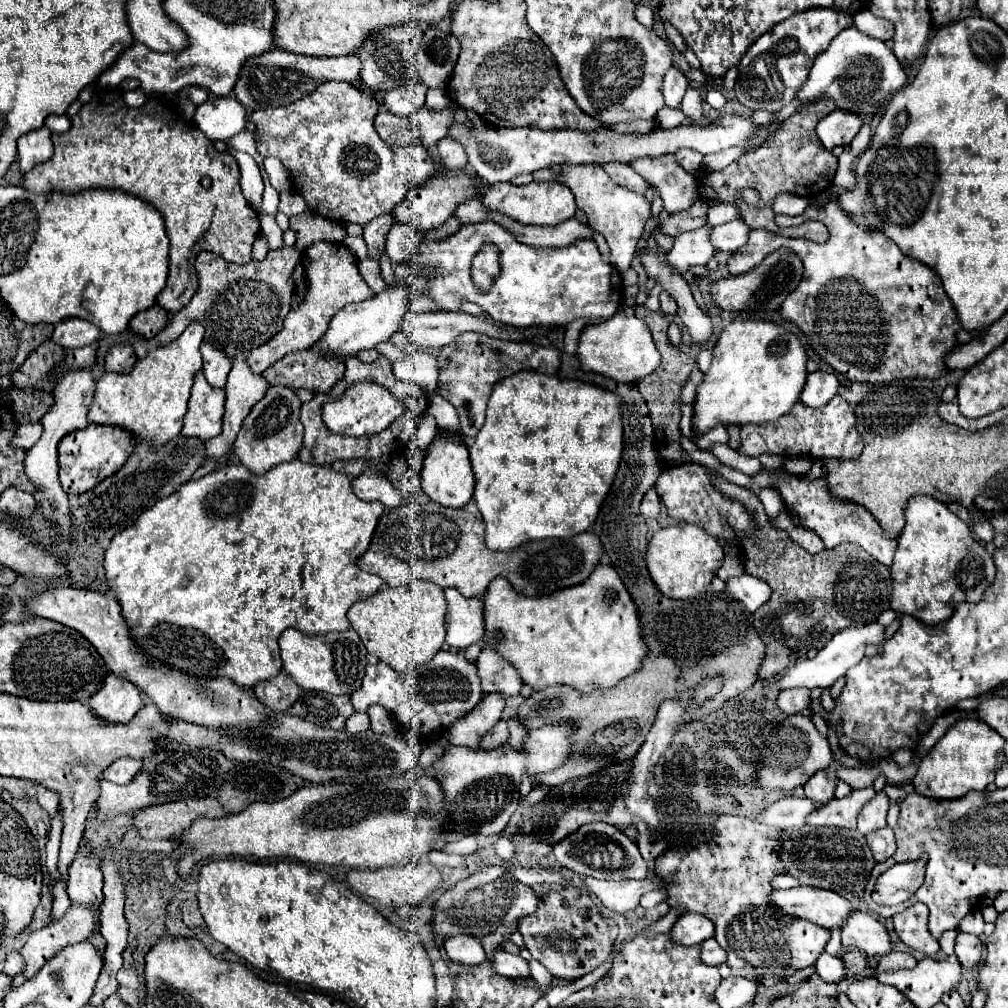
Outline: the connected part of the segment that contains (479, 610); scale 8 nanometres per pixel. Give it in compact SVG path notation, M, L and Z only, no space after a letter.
M444 589L446 595L446 643L464 651L484 635L484 605L480 599L466 599L456 589Z

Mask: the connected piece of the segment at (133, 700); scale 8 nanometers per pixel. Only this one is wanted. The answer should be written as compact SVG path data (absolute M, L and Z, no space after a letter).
M110 673L88 705L106 723L128 723L144 707L144 693L128 679Z

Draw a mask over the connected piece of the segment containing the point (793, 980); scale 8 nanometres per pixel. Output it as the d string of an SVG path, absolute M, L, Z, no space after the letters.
M810 966L806 967L805 969L802 969L801 971L795 972L792 976L784 980L784 984L789 987L797 987L800 985L800 983L806 979L809 978L812 974L815 973L815 967Z

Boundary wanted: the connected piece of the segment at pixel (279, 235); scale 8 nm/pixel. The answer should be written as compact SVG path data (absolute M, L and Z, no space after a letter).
M263 215L259 217L261 232L268 239L268 247L280 249L284 246L283 231L278 227L275 222L274 216Z

